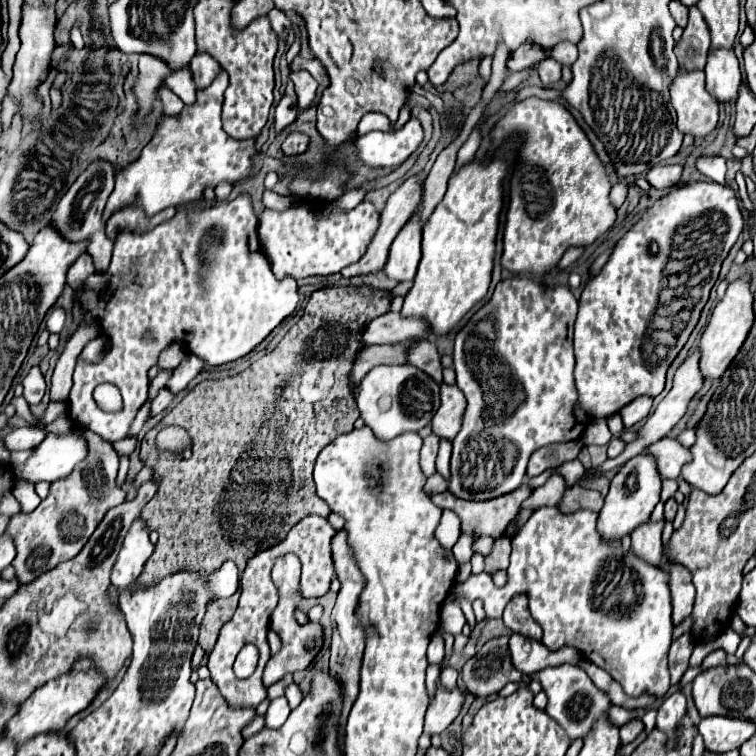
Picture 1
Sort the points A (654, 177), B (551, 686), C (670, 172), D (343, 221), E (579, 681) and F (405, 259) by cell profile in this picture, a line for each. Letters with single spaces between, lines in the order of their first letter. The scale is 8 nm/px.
A C
B E
D
F

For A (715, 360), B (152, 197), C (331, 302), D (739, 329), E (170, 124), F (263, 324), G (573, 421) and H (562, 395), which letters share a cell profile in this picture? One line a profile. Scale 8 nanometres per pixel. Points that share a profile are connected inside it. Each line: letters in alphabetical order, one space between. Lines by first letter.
A D
B E
C
F
G H

